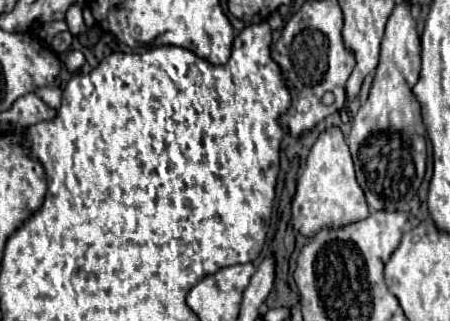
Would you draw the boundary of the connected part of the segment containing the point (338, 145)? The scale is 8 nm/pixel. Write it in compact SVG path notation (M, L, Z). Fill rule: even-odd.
M339 127L325 129L311 147L307 163L297 181L297 193L291 201L291 209L293 209L291 217L293 227L305 237L311 237L321 227L341 227L353 221L361 221L369 215L365 193L361 191L355 177L349 145Z

